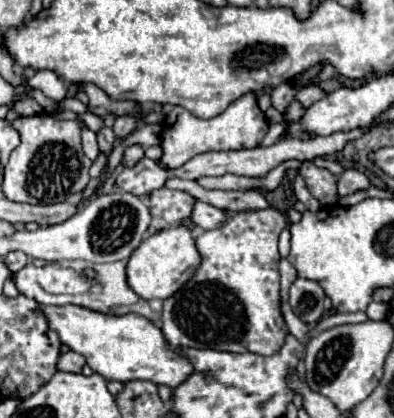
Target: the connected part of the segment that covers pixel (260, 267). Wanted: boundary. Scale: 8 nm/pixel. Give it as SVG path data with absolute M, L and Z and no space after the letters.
M276 208L248 210L232 216L222 228L208 230L196 238L202 264L194 278L174 296L164 300L162 334L170 346L214 348L226 352L254 352L262 356L276 354L288 334L280 312L280 274L278 274L278 236L286 228L286 214Z

